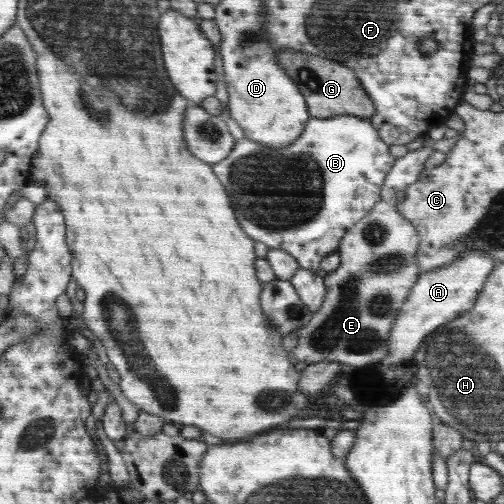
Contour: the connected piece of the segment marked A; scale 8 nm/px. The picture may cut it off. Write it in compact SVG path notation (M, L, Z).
M468 252L466 256L460 256L447 267L419 275L418 282L408 295L407 303L403 305L398 319L395 320L395 326L391 328L391 336L388 339L389 364L398 364L414 356L432 331L459 319L464 312L471 311L479 299L479 292L486 287L491 273L495 271L495 266L495 260L487 253Z

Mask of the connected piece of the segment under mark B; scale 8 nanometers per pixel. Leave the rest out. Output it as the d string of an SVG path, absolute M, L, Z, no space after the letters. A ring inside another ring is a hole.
M363 117L312 118L308 132L303 132L294 143L284 148L272 148L243 138L226 159L213 164L212 168L216 176L220 176L219 180L228 184L232 204L236 204L235 216L240 216L240 224L244 224L247 236L264 243L269 249L290 253L305 270L319 271L323 260L339 251L347 231L384 200L383 183L398 159L396 152L392 152L392 144L383 138L375 125Z

